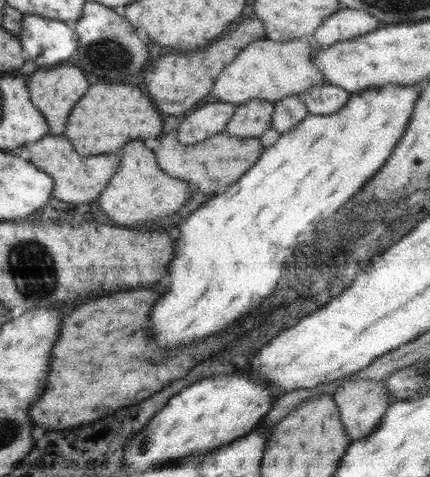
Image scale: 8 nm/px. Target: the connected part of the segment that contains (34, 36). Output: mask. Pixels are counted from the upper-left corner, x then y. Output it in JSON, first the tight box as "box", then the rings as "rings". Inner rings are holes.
{"box":[18,14,78,68],"rings":[[[36,14],[23,16],[22,30],[19,32],[18,38],[26,59],[32,60],[37,68],[58,67],[66,64],[78,48],[78,34],[76,34],[71,24]]]}

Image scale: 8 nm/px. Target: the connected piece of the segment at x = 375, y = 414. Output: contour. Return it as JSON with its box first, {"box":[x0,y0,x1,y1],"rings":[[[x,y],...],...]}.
{"box":[333,379,392,442],"rings":[[[374,379],[348,381],[334,391],[333,399],[351,442],[369,436],[392,404],[388,389]]]}

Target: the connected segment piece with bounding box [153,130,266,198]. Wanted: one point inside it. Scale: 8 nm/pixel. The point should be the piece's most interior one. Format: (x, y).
(212, 165)

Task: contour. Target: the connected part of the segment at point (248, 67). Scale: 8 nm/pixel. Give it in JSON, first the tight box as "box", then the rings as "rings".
{"box":[210,35,327,106],"rings":[[[313,35],[286,42],[276,42],[268,38],[256,40],[242,48],[233,62],[220,72],[210,92],[219,101],[237,106],[254,99],[275,103],[286,96],[300,95],[312,86],[327,84],[324,73],[312,61],[316,48],[318,45]]]}

